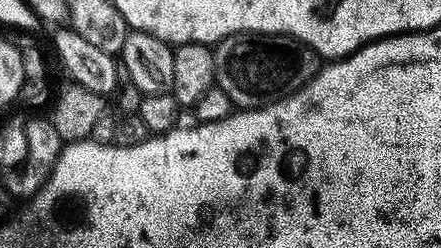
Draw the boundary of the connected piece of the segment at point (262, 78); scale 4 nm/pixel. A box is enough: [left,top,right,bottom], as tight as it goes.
[215,33,321,110]

